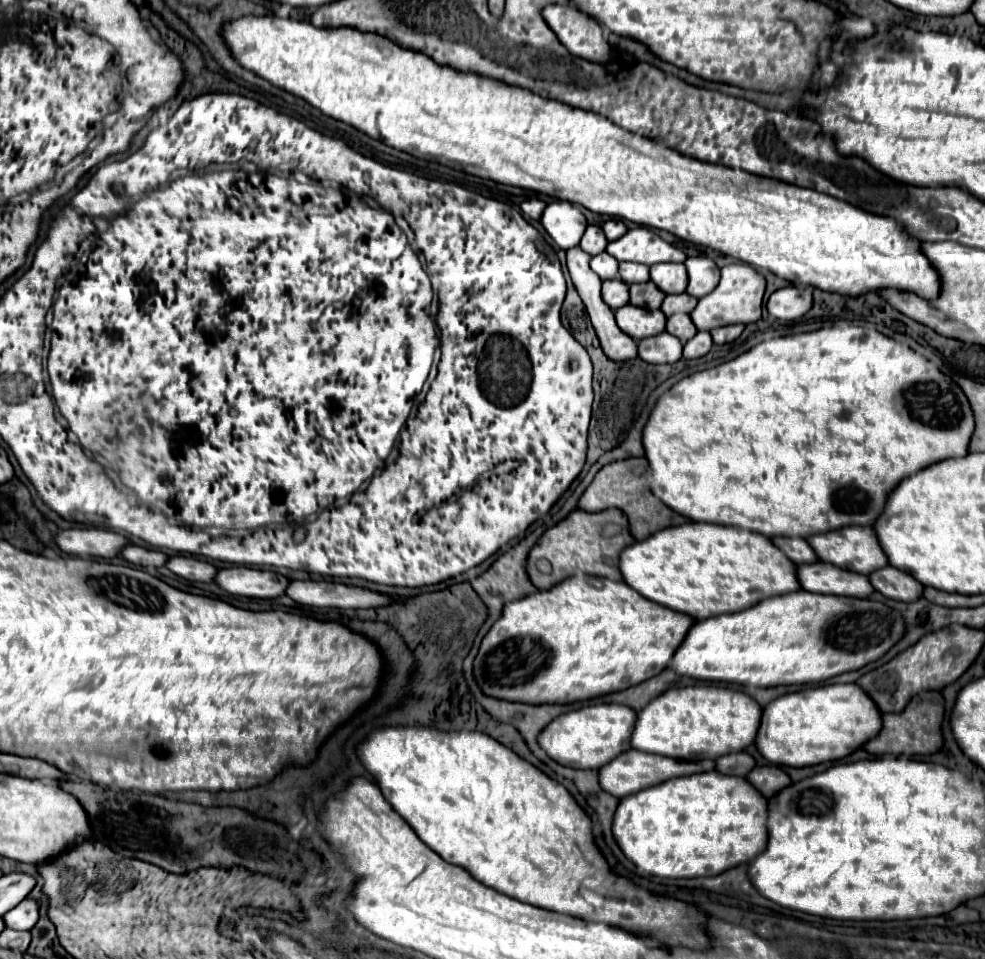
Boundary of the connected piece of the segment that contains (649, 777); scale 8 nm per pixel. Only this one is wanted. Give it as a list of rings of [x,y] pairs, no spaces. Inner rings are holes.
[[[630,750],[614,758],[610,764],[600,768],[600,784],[606,792],[610,792],[616,798],[624,798],[628,794],[636,794],[648,786],[656,786],[668,778],[678,778],[678,776],[688,776],[696,772],[710,772],[716,768],[714,760],[696,760],[696,762],[684,762],[684,760],[674,760],[674,758],[664,758],[656,754],[644,754],[638,750]]]

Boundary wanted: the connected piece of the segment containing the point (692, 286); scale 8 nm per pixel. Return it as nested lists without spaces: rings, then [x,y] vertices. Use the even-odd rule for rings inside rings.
[[[696,256],[696,258],[688,258],[686,260],[686,268],[688,268],[688,288],[686,292],[702,298],[704,294],[710,294],[720,280],[720,268],[714,264],[714,260],[706,258],[706,256]]]

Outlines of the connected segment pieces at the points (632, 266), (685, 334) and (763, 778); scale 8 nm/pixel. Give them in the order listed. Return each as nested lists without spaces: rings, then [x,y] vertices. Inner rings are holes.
[[[620,262],[620,272],[618,276],[626,284],[636,284],[636,282],[648,282],[650,280],[650,268],[646,264],[636,264],[636,262]]]
[[[674,314],[674,316],[670,316],[668,318],[668,324],[666,324],[666,330],[672,334],[672,336],[676,336],[676,338],[680,338],[682,342],[686,342],[686,340],[690,340],[692,336],[696,336],[696,326],[694,326],[694,322],[692,322],[692,318],[688,316],[688,314]]]
[[[758,766],[748,774],[748,780],[768,798],[768,794],[776,794],[776,790],[784,790],[788,786],[790,776],[778,766]]]

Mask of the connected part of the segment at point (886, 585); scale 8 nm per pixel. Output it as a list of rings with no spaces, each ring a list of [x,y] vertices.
[[[886,566],[872,572],[870,582],[880,594],[892,600],[904,600],[904,602],[914,602],[916,598],[922,596],[922,590],[924,590],[924,586],[916,582],[912,574],[904,574],[894,566]]]

